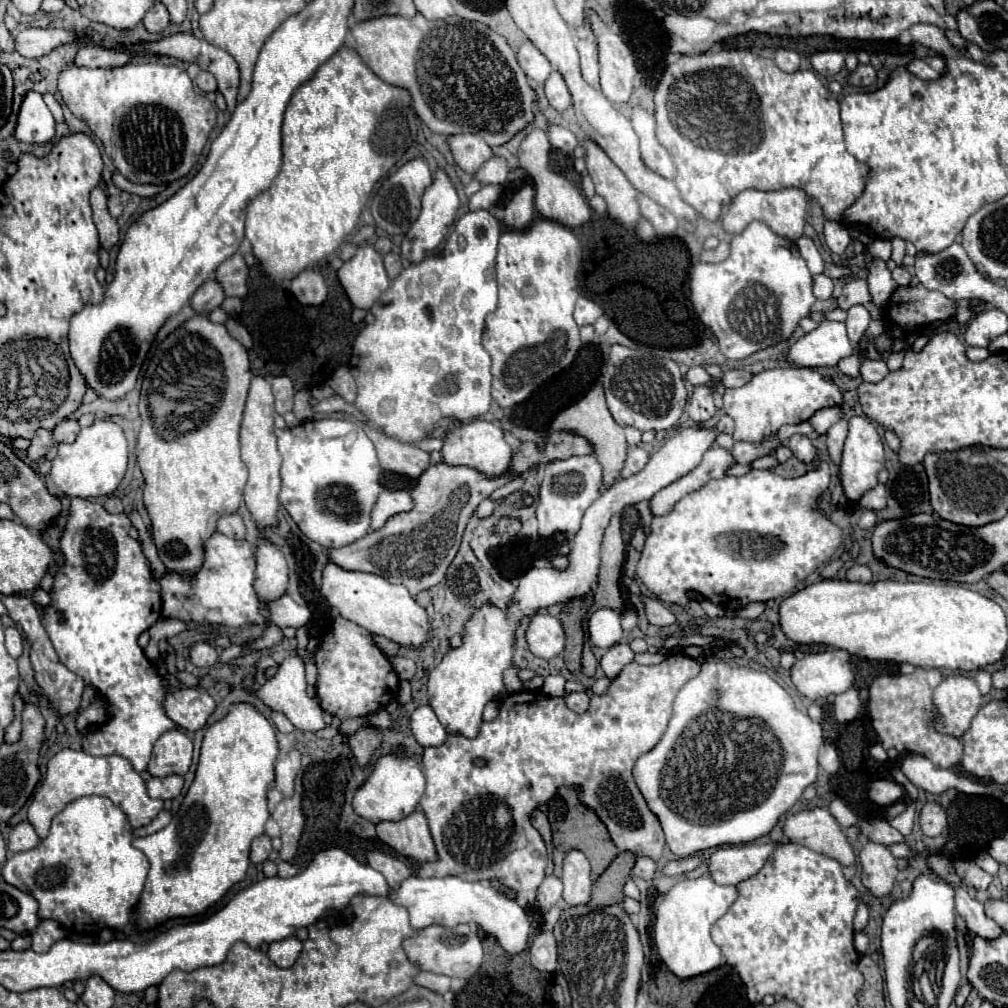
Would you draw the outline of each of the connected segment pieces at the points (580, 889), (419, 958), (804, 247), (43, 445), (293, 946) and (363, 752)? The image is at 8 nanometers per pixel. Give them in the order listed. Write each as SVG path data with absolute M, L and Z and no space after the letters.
M569 850L563 860L563 900L569 906L579 906L589 902L591 894L591 868L583 852Z
M469 924L445 928L445 926L427 926L419 930L415 936L403 940L403 950L409 956L413 964L417 964L421 970L443 974L451 978L471 978L483 960L483 948L479 942L479 936L475 928Z
M801 236L795 244L797 244L801 256L805 258L805 262L809 266L809 272L811 274L821 274L823 272L823 258L821 258L819 250L815 248L815 242L809 236Z
M39 430L39 434L35 434L35 438L31 440L31 446L27 450L29 458L31 460L39 460L41 456L45 456L51 448L55 446L55 440L53 440L53 432L51 430Z
M289 936L277 942L269 944L267 956L279 966L279 968L291 968L295 964L295 960L299 958L303 948L303 942L297 936Z
M367 726L363 730L357 730L355 734L349 734L347 738L349 738L349 744L353 748L353 754L355 754L355 758L357 758L357 762L361 766L365 766L369 762L373 750L381 742L381 734L375 728L371 728L371 726Z

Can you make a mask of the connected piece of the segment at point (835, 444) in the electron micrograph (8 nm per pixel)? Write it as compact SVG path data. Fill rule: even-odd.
M839 420L835 422L829 430L827 430L827 448L829 448L829 456L831 462L839 468L841 462L841 455L843 452L843 444L845 444L845 436L847 436L849 428L847 428L847 420Z

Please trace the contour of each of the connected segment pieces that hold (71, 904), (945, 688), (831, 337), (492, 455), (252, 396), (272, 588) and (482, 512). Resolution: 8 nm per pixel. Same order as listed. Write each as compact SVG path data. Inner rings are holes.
M85 796L85 798L79 798L75 802L71 802L63 812L59 812L55 818L53 818L53 824L51 824L51 830L49 830L49 836L33 850L27 850L27 852L19 852L19 854L11 854L5 864L3 864L3 878L7 884L31 894L37 902L39 902L39 918L49 918L49 920L57 920L59 924L63 924L65 928L75 928L75 932L81 932L81 934L97 934L101 928L113 928L113 930L121 930L125 928L131 918L133 918L133 908L141 896L141 890L143 890L143 882L145 882L145 876L147 876L147 870L149 870L149 862L145 858L145 854L137 848L133 848L131 844L131 826L125 818L125 814L105 796Z
M963 674L947 676L933 694L933 702L939 712L939 720L935 722L937 730L951 736L963 736L981 708L981 698L983 696L973 678Z
M823 320L817 330L801 336L787 348L785 360L795 366L837 366L845 356L855 354L845 324Z
M477 418L477 420L463 422L445 434L441 456L443 456L443 462L451 466L471 466L485 472L487 476L499 476L509 466L511 446L505 442L505 436L497 424Z
M255 376L251 380L245 412L243 412L243 422L241 422L241 458L245 466L249 468L249 480L245 486L245 504L257 522L259 528L273 526L277 524L277 508L279 508L279 488L281 488L281 456L277 452L277 438L273 432L273 394L271 394L271 384L263 376Z
M259 542L257 546L257 582L261 598L271 600L287 590L287 562L277 546Z
M485 498L477 508L475 508L475 516L477 518L489 518L493 512L495 512L495 508L497 508L497 500L493 500L493 498Z

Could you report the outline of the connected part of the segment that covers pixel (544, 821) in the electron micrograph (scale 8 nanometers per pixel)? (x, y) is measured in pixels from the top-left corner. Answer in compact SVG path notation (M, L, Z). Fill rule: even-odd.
M535 810L532 814L531 824L539 830L539 834L541 834L547 851L553 851L553 839L552 839L552 831L550 823L548 822L547 815L540 810Z

